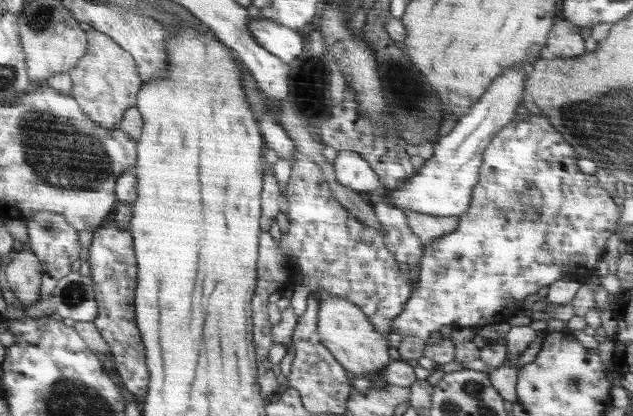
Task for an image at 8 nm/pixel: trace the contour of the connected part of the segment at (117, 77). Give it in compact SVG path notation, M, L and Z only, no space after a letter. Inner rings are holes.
M92 27L88 35L89 53L79 60L77 68L70 73L75 85L74 96L89 117L107 129L116 129L117 123L123 119L125 110L138 101L139 88L142 85L138 64L130 52L111 39L111 35L103 33L103 30Z

